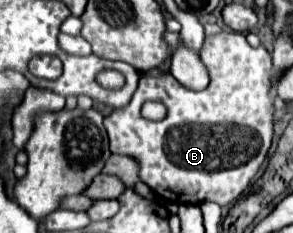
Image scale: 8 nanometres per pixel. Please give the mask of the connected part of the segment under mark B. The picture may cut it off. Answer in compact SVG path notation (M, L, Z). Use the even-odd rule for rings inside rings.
M220 31L218 35L206 37L202 49L198 51L200 61L208 69L210 85L202 91L184 89L170 75L170 57L158 67L160 75L152 77L140 73L138 89L134 91L130 103L106 115L104 127L110 137L110 151L118 155L132 157L140 167L140 181L152 187L152 191L174 203L214 201L218 205L228 205L236 201L244 189L250 185L252 177L258 173L272 141L274 127L274 99L272 99L272 59L270 53L260 47L250 47L246 37L236 31ZM146 101L160 101L166 105L166 117L162 121L148 121L140 115Z

